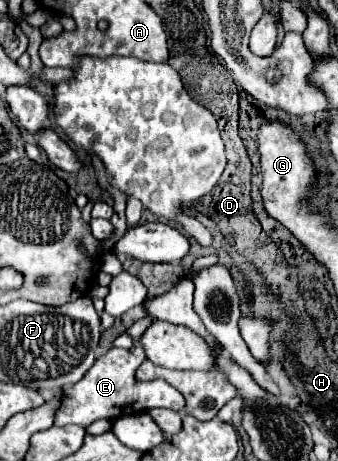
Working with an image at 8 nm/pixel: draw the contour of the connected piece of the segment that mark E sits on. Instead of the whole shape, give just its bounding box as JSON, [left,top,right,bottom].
[56,346,186,428]

